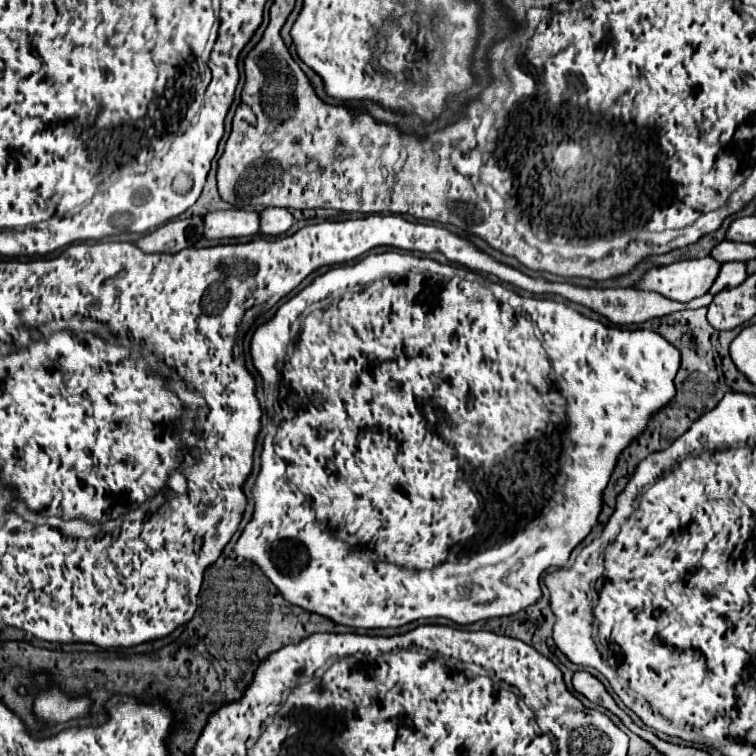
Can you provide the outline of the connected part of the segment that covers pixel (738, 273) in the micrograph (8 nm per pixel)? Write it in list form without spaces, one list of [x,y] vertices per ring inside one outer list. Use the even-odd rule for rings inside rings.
[[[726,262],[720,266],[718,278],[714,280],[710,292],[716,294],[722,288],[734,288],[738,284],[742,284],[742,280],[746,280],[746,266],[744,262]]]

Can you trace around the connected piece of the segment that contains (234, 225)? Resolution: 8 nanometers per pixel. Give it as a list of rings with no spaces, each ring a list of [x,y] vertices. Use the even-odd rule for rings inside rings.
[[[218,210],[204,216],[204,238],[242,238],[258,232],[258,212]]]

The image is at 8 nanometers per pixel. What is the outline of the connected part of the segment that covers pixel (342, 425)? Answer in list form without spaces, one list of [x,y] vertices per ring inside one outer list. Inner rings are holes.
[[[406,252],[368,254],[366,258],[362,258],[362,260],[358,260],[354,264],[336,266],[336,268],[330,268],[328,272],[316,276],[304,290],[300,290],[296,296],[292,296],[288,302],[284,302],[268,322],[260,324],[256,328],[256,332],[252,336],[252,342],[250,342],[250,354],[252,354],[252,364],[254,364],[254,356],[272,356],[272,362],[270,362],[272,364],[272,372],[270,372],[270,376],[272,374],[276,376],[274,380],[278,384],[278,392],[276,390],[266,390],[266,380],[268,380],[268,372],[266,372],[266,378],[262,376],[262,388],[264,388],[266,412],[268,412],[268,418],[270,418],[272,423],[267,425],[268,433],[264,439],[261,453],[261,469],[254,486],[252,486],[252,496],[254,496],[254,502],[256,502],[254,504],[254,514],[252,514],[250,522],[246,524],[246,528],[242,530],[240,538],[236,540],[234,552],[238,556],[242,556],[244,560],[250,560],[252,564],[258,564],[258,568],[262,568],[262,572],[270,578],[270,582],[282,592],[284,600],[288,600],[290,604],[296,604],[296,606],[300,606],[300,608],[304,608],[308,612],[322,614],[322,616],[334,620],[336,624],[344,624],[344,626],[352,626],[352,628],[398,628],[402,624],[408,624],[408,622],[414,622],[414,620],[420,620],[420,618],[448,618],[448,620],[452,620],[456,624],[472,624],[472,622],[486,620],[486,618],[510,616],[510,614],[516,614],[516,612],[520,612],[522,608],[526,608],[530,604],[536,604],[540,600],[540,596],[542,596],[540,576],[544,572],[548,572],[548,570],[564,568],[564,564],[570,558],[570,552],[588,536],[588,532],[596,524],[598,512],[602,510],[602,492],[606,490],[606,484],[608,484],[608,480],[610,480],[610,476],[614,472],[614,464],[616,464],[620,452],[626,448],[626,444],[634,442],[634,436],[640,436],[646,430],[646,424],[650,424],[650,416],[654,416],[654,412],[658,412],[658,408],[664,408],[674,398],[674,392],[676,392],[674,376],[676,376],[678,366],[680,366],[680,352],[670,342],[666,342],[660,334],[656,334],[652,330],[646,330],[646,328],[626,330],[626,328],[618,328],[618,326],[606,326],[606,324],[602,324],[598,320],[582,316],[580,312],[576,312],[574,308],[570,308],[570,306],[566,306],[562,302],[556,302],[556,300],[550,300],[550,298],[520,296],[518,292],[508,290],[502,284],[490,282],[488,278],[480,276],[474,270],[462,268],[462,272],[460,272],[458,266],[440,264],[440,262],[432,260],[432,258],[418,258],[418,256],[412,256],[412,254],[406,254]],[[536,332],[542,336],[542,342],[536,338]],[[326,462],[328,462],[326,470],[330,470],[330,486],[328,488],[326,488],[326,474],[322,472]]]

